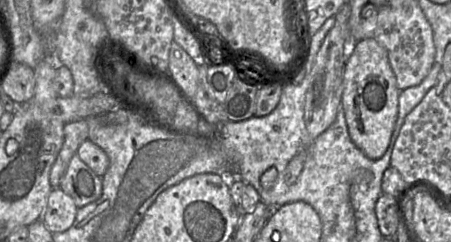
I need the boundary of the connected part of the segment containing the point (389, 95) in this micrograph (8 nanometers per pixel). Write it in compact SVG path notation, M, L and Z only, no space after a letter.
M373 38L357 41L345 64L342 106L352 142L372 160L381 158L389 146L398 115L399 92L387 50Z

